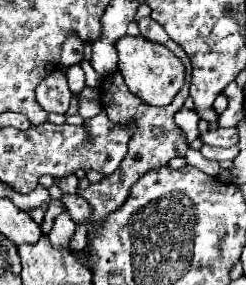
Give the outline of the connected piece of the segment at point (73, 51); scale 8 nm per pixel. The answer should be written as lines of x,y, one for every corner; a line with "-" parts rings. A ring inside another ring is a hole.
66,37
62,45
62,59
60,65
66,69
74,63
80,63
84,57
84,41
80,37

